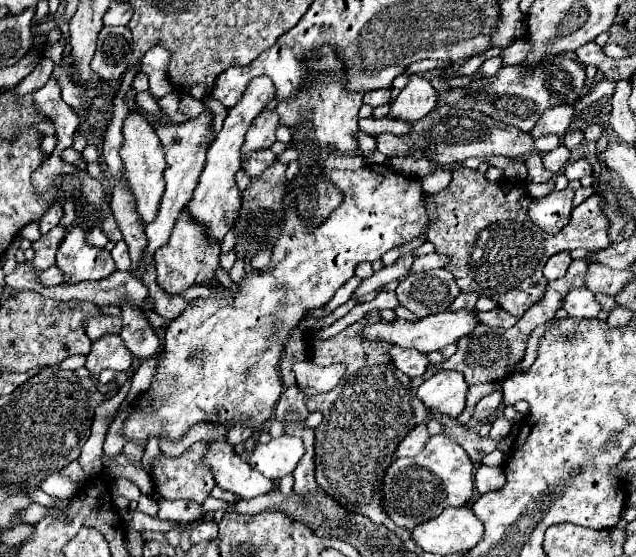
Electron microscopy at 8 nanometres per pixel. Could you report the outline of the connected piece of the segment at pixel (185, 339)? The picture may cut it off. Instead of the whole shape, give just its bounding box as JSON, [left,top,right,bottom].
[123,166,429,446]

